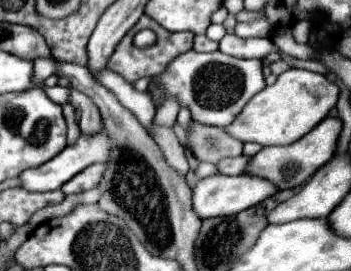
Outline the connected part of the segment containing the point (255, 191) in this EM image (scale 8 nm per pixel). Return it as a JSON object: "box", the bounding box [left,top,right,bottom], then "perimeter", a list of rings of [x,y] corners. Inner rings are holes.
{"box":[193,175,279,219],"perimeter":[[[213,175],[207,179],[201,179],[195,189],[193,189],[193,209],[197,211],[197,215],[201,219],[209,219],[209,217],[225,217],[225,215],[237,215],[253,205],[259,205],[261,201],[273,197],[279,191],[277,185],[273,185],[271,181],[263,179],[263,177],[255,177],[255,175]]]}

